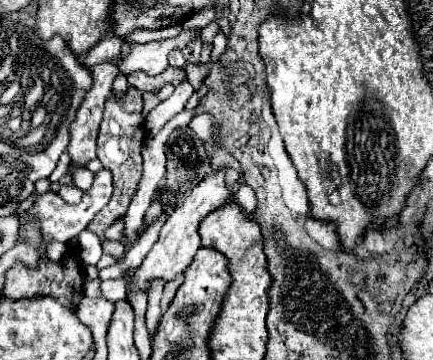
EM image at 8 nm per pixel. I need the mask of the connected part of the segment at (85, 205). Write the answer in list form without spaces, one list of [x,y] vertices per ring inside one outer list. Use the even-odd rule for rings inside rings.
[[[100,169],[96,175],[94,175],[94,185],[92,189],[88,189],[82,197],[82,201],[78,205],[68,205],[66,201],[62,201],[56,193],[48,191],[44,195],[40,195],[34,203],[32,209],[28,209],[24,215],[22,215],[22,223],[26,223],[28,219],[38,219],[40,221],[40,227],[42,227],[42,235],[44,235],[44,243],[48,241],[62,241],[62,243],[68,243],[70,239],[78,237],[82,229],[86,229],[86,225],[94,219],[94,215],[108,205],[110,201],[110,195],[112,195],[112,175],[108,169]]]

